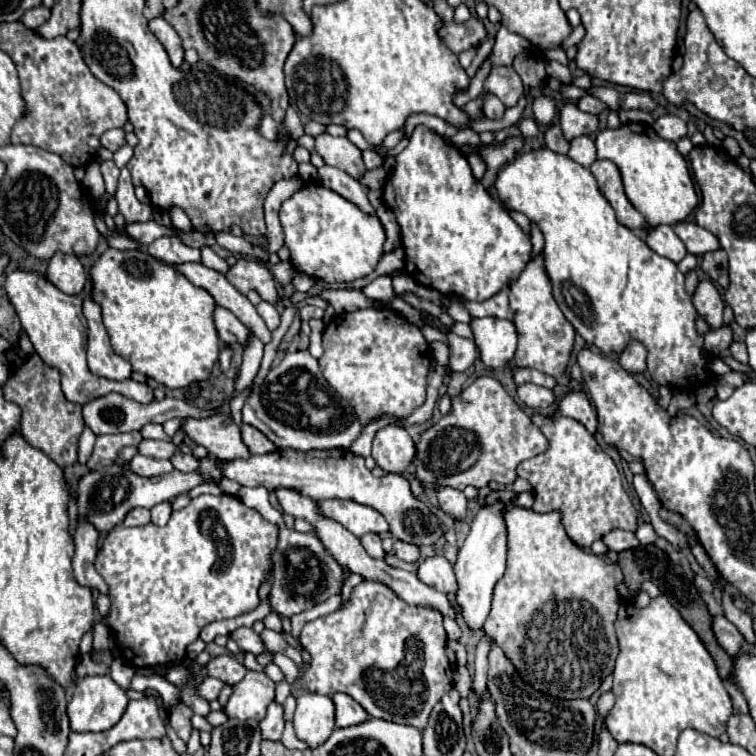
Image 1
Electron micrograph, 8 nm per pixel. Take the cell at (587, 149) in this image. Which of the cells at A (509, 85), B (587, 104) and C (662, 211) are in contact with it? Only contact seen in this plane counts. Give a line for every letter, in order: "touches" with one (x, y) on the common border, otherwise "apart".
A: apart
B: apart
C: touches (595, 147)

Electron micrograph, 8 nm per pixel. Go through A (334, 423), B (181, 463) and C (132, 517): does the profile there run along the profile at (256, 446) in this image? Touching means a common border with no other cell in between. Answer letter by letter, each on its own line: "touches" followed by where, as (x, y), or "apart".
A: touches (261, 432)
B: apart
C: apart

